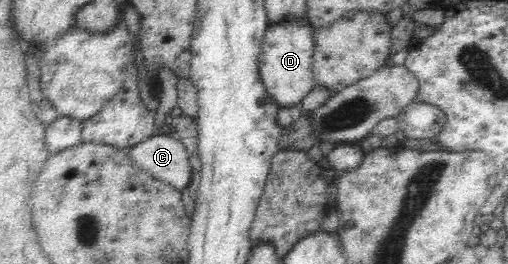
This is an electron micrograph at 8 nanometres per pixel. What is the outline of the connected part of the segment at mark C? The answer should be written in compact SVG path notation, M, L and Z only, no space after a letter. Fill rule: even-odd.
M154 134L148 140L128 147L132 165L144 169L150 177L181 191L188 186L192 167L182 141L170 134Z

